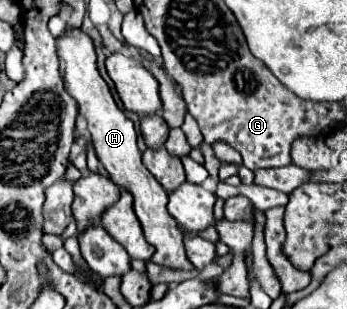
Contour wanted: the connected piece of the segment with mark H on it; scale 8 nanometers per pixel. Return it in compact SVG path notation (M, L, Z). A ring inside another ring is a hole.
M67 27L57 37L57 55L61 63L59 69L61 69L61 79L65 83L65 89L77 101L79 115L87 119L91 145L101 165L107 169L111 181L119 185L121 189L127 189L135 199L135 213L141 221L145 239L157 249L151 261L169 269L191 271L193 263L187 259L187 253L183 247L183 231L179 229L177 221L169 217L169 211L167 211L167 193L141 163L141 151L137 147L137 133L135 133L133 121L117 107L117 103L113 101L109 93L107 83L99 75L93 39L81 27Z

